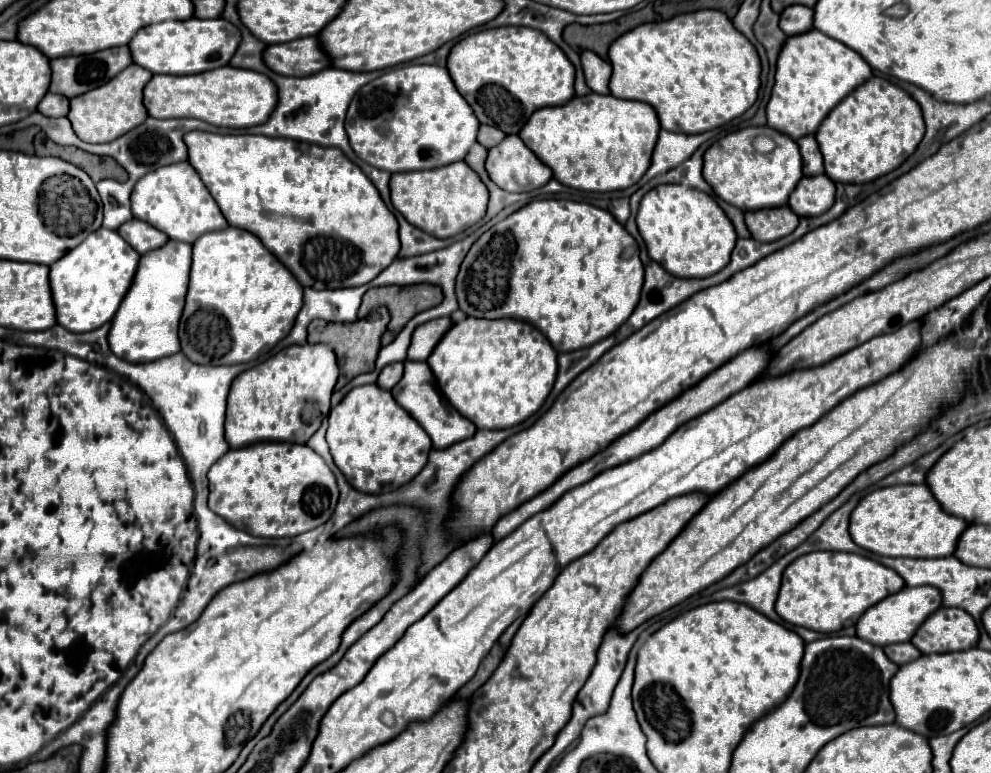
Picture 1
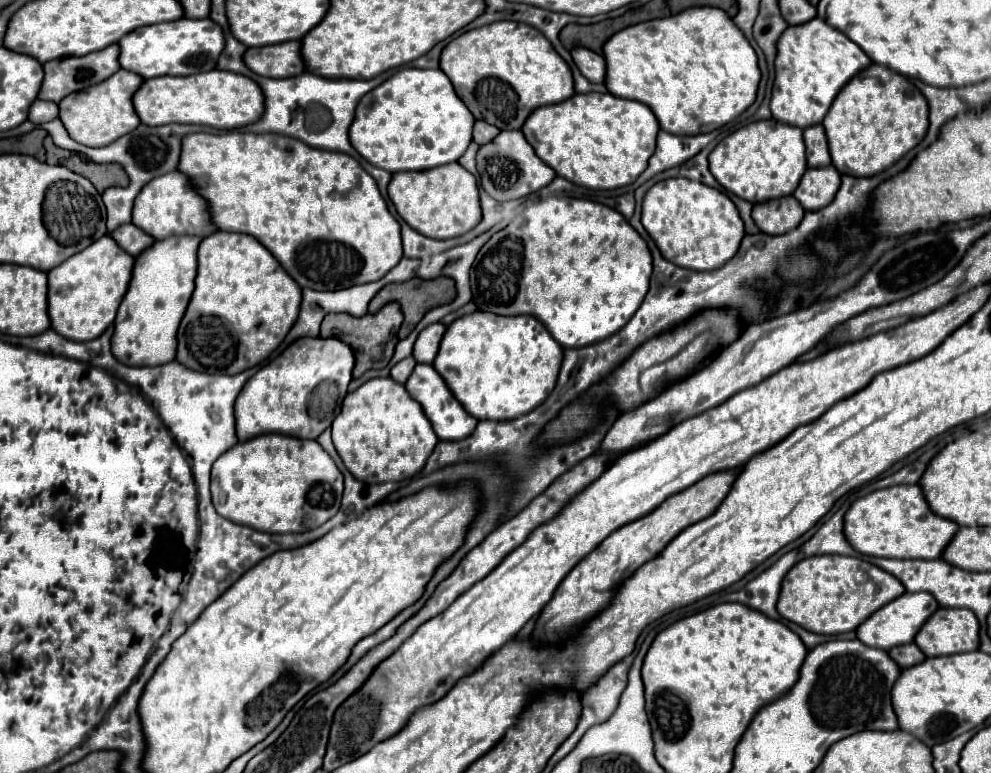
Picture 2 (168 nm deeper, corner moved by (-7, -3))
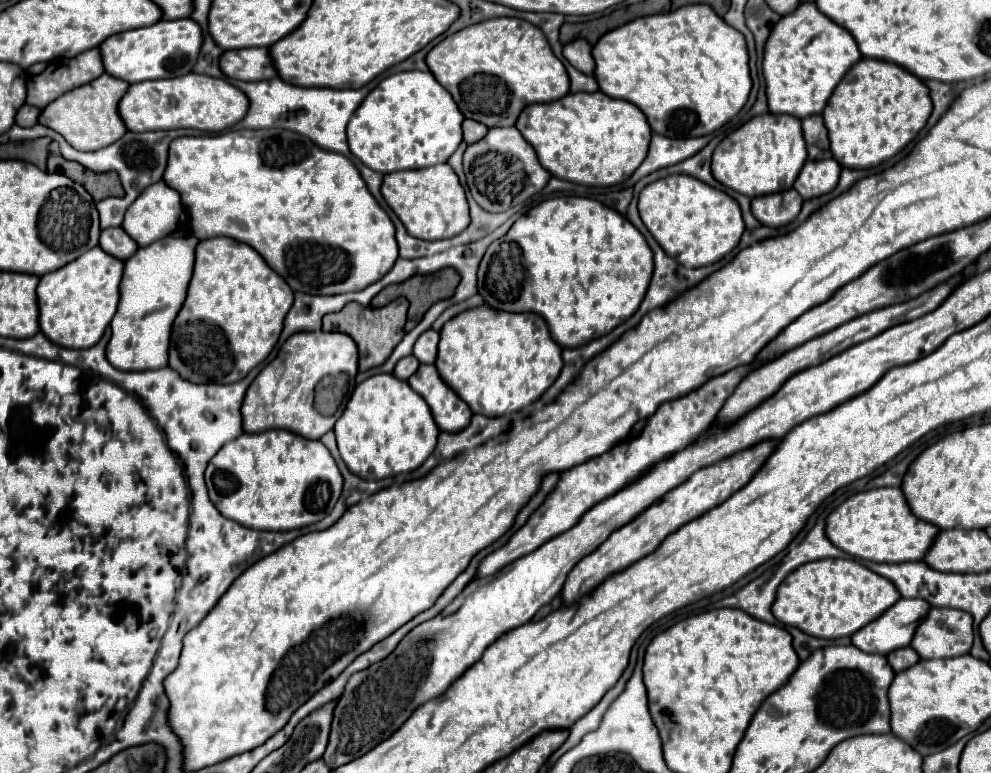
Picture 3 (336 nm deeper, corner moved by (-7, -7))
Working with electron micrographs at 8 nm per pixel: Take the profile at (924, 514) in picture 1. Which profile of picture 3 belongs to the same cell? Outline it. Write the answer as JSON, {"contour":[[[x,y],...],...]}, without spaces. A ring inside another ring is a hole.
{"contour":[[[875,488],[859,492],[847,498],[827,518],[827,538],[843,552],[873,560],[873,562],[909,562],[923,560],[935,542],[937,528],[925,520],[919,520],[907,500],[901,496],[901,488]]]}

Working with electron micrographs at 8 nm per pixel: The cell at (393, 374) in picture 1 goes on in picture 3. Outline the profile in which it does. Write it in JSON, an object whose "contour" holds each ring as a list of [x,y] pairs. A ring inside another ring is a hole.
{"contour":[[[405,356],[397,362],[395,370],[393,370],[393,376],[399,378],[399,380],[409,380],[409,376],[419,368],[419,360],[415,356]]]}

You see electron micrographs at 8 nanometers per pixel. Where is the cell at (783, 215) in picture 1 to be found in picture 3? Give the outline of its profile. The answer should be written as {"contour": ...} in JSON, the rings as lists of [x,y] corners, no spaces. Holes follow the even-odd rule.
{"contour":[[[795,190],[769,194],[751,200],[753,216],[769,228],[781,228],[793,222],[803,206],[803,198]]]}

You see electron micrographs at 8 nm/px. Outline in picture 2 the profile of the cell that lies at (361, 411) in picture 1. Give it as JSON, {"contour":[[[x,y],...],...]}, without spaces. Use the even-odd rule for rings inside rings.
{"contour":[[[373,378],[359,386],[355,392],[347,394],[341,406],[341,412],[333,420],[333,444],[341,456],[345,468],[365,482],[399,482],[413,478],[421,472],[427,458],[431,456],[435,444],[439,442],[433,432],[421,404],[409,396],[403,384],[397,384],[393,378]]]}

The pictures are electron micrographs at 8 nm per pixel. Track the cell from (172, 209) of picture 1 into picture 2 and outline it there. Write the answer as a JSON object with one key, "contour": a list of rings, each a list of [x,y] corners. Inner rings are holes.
{"contour":[[[179,170],[159,176],[157,180],[151,180],[149,184],[145,184],[145,188],[141,188],[141,192],[137,194],[135,206],[133,206],[131,224],[141,228],[145,234],[153,236],[155,240],[163,240],[165,236],[175,236],[175,234],[177,236],[189,234],[189,236],[205,238],[213,230],[217,232],[217,228],[213,228],[209,220],[207,204],[203,204],[203,198],[193,188],[191,180],[185,174],[181,174]]]}

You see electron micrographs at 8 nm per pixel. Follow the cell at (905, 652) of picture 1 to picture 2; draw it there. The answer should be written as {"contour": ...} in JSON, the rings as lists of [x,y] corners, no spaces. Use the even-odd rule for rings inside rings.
{"contour":[[[903,644],[889,650],[889,656],[899,664],[899,668],[909,668],[915,664],[921,664],[925,660],[925,654],[917,648],[917,644]]]}

